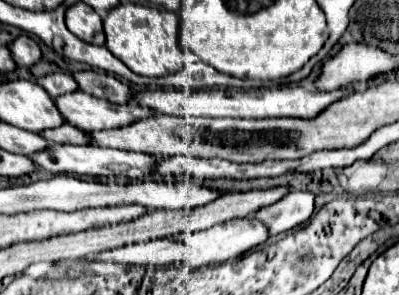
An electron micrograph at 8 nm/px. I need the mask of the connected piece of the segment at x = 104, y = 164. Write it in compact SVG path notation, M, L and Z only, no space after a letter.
M51 146L47 152L37 152L33 160L53 172L53 174L73 174L73 176L91 176L91 178L111 178L111 176L125 176L139 180L143 178L143 168L153 170L159 162L157 156L147 156L139 152L117 152L115 148L103 148L103 146Z

